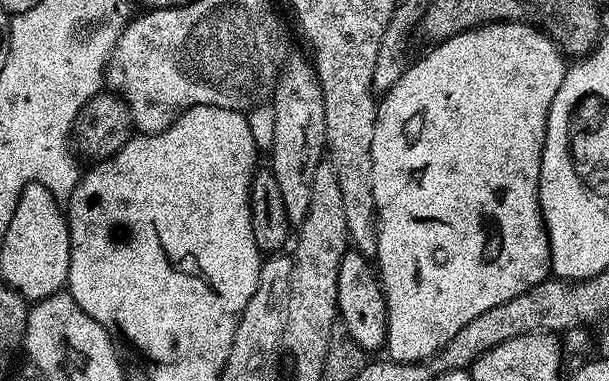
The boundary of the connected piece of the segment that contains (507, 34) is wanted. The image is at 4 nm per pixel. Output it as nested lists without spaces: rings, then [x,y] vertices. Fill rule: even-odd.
[[[528,22],[481,24],[479,28],[471,28],[462,34],[441,40],[421,60],[416,60],[413,64],[411,61],[398,82],[394,82],[394,86],[379,97],[372,147],[372,181],[378,230],[378,250],[374,264],[378,269],[378,279],[384,289],[384,301],[388,307],[386,356],[389,360],[396,360],[400,364],[418,364],[431,360],[448,345],[454,334],[458,334],[458,330],[462,330],[462,326],[466,326],[466,322],[470,322],[470,318],[478,318],[478,314],[490,310],[490,306],[510,302],[510,298],[518,298],[518,294],[549,279],[548,229],[545,217],[540,214],[536,194],[537,176],[550,102],[554,102],[554,94],[558,94],[558,86],[562,86],[566,57],[539,27],[531,28],[530,25]]]

